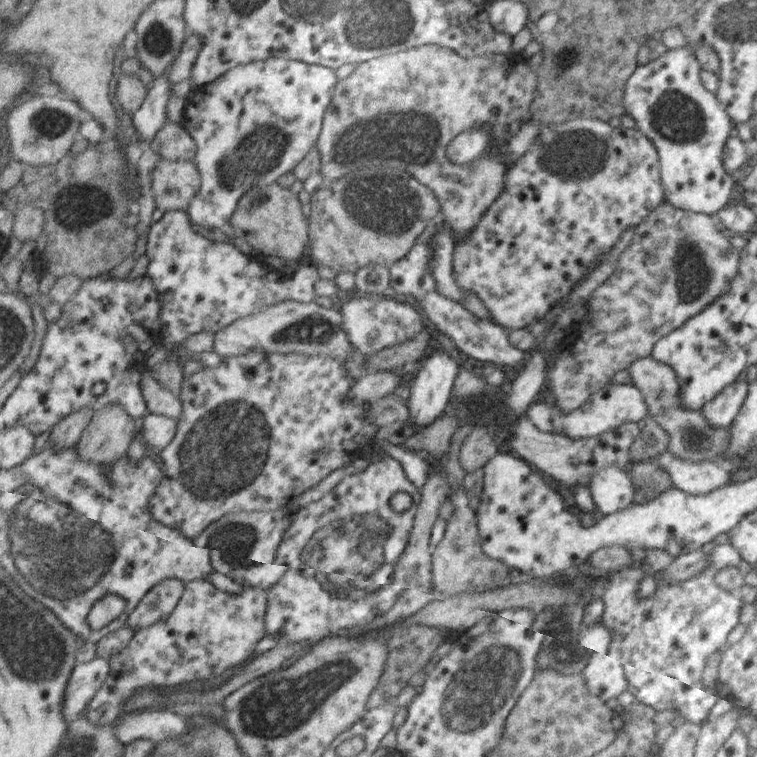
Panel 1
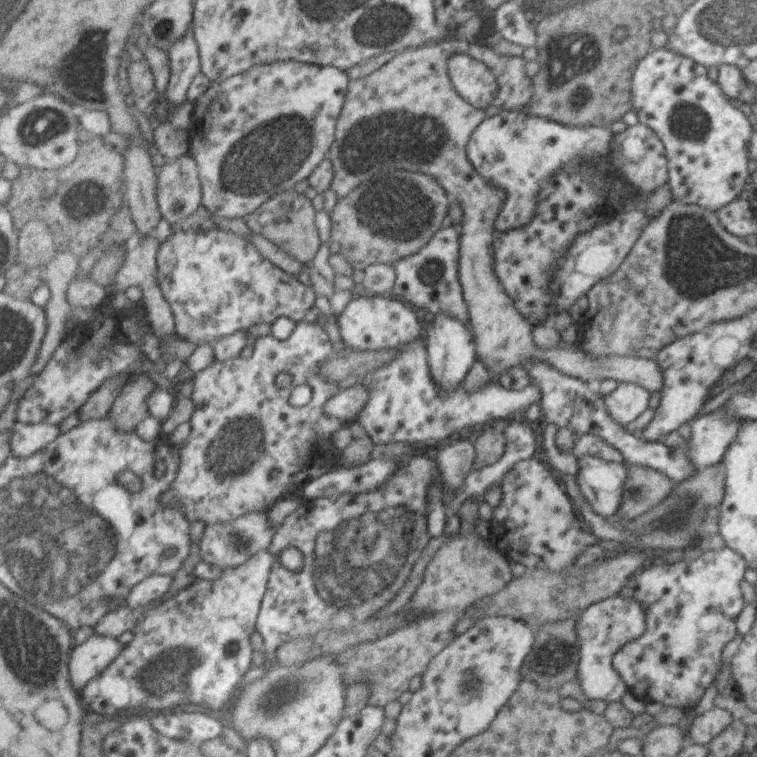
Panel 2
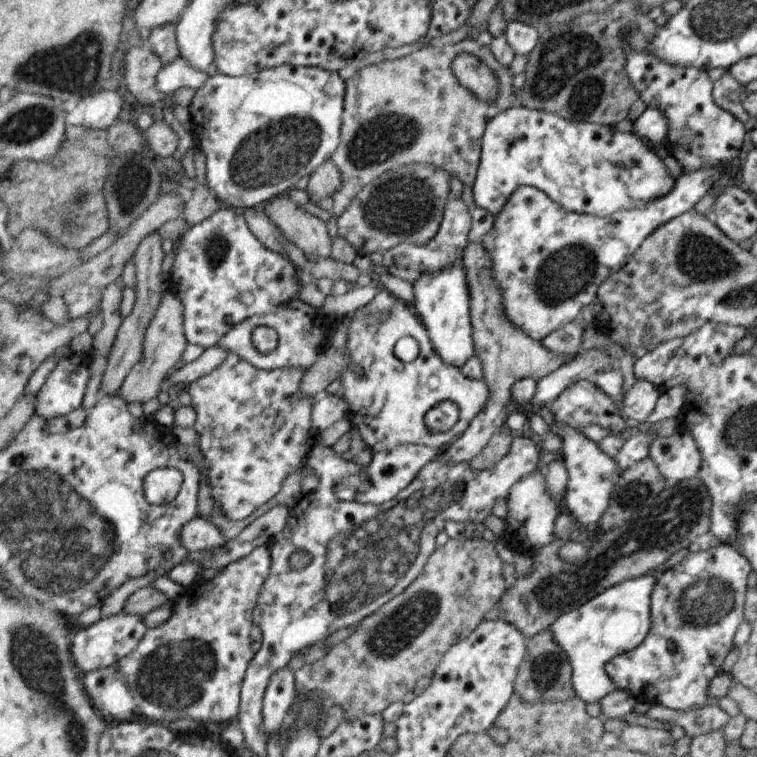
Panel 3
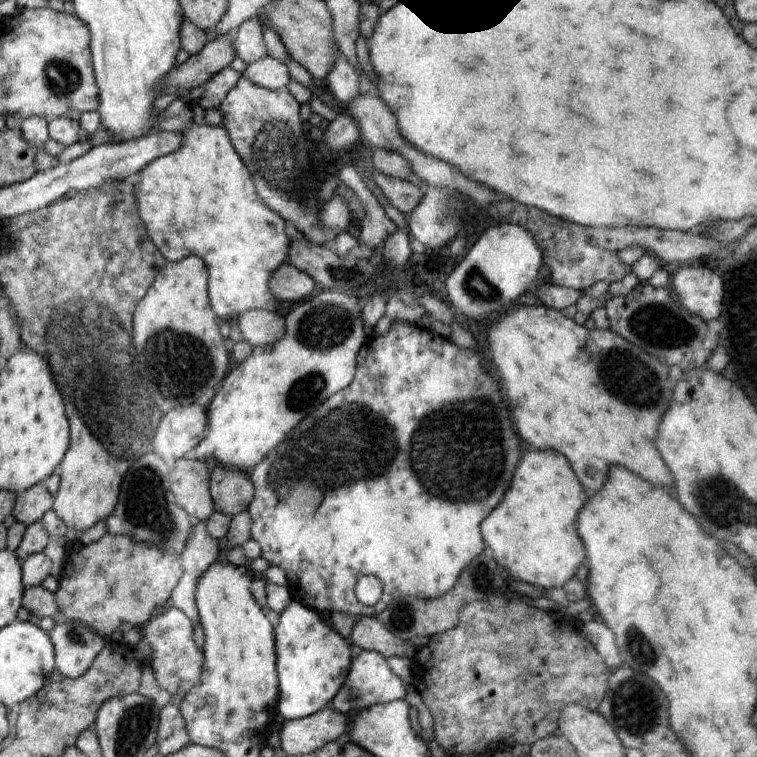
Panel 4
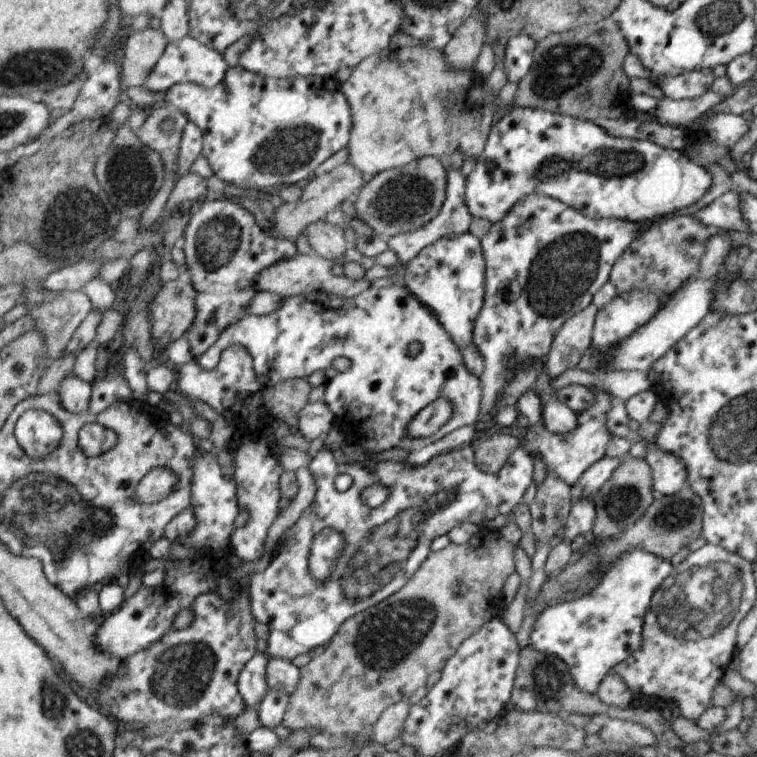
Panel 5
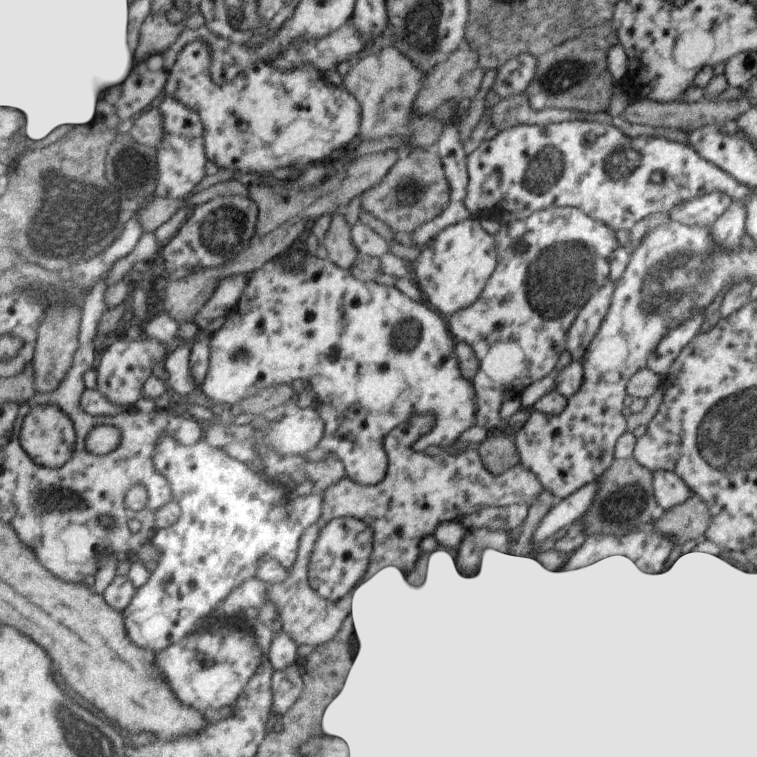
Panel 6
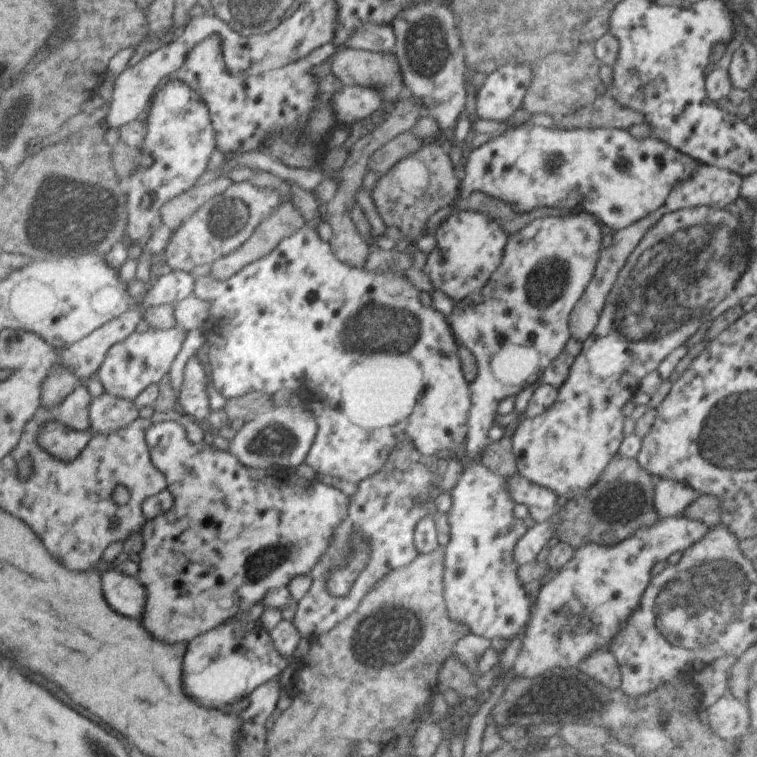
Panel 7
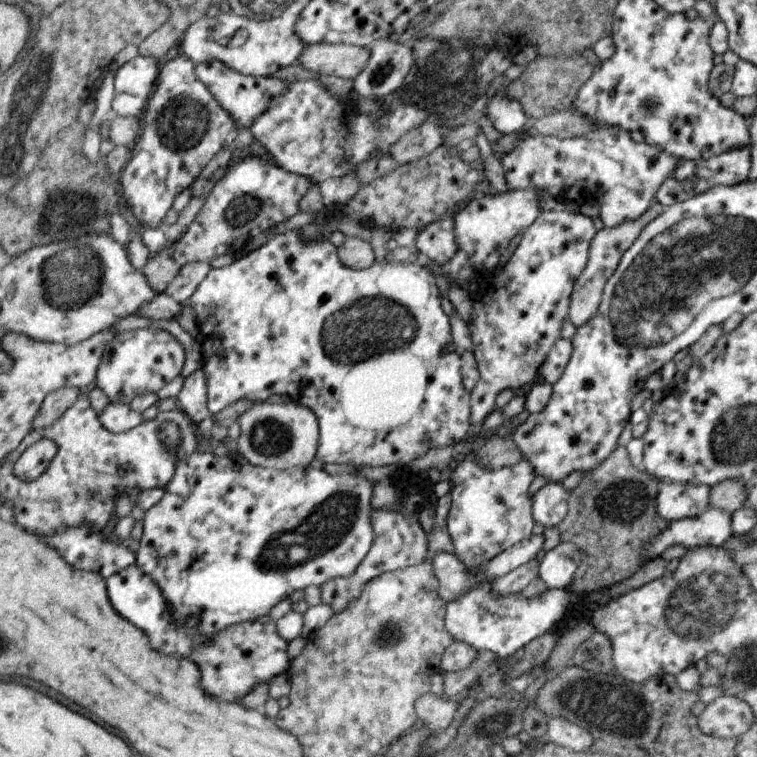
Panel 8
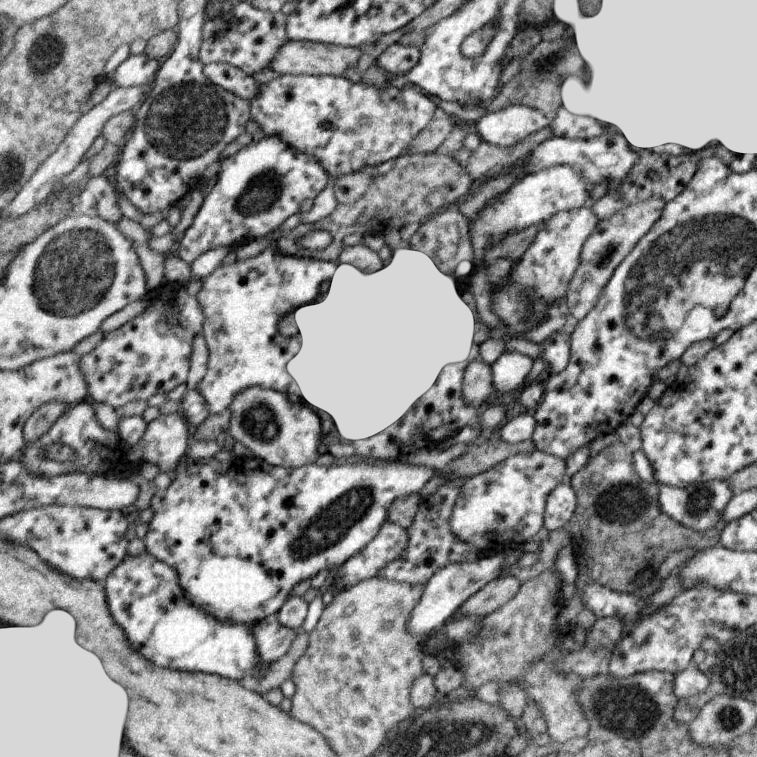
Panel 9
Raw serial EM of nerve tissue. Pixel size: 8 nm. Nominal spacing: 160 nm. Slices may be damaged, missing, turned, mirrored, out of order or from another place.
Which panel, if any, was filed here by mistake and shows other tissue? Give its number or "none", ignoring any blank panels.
4

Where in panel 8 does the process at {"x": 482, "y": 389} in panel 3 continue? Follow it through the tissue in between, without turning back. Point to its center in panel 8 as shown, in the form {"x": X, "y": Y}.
{"x": 370, "y": 350}

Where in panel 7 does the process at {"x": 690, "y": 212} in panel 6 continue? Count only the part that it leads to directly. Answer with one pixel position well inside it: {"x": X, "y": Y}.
{"x": 710, "y": 186}

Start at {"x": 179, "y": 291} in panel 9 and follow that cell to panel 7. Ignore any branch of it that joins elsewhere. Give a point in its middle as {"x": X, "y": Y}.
{"x": 144, "y": 360}

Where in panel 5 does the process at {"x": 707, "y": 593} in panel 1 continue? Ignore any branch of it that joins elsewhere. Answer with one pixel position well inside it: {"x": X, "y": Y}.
{"x": 691, "y": 633}

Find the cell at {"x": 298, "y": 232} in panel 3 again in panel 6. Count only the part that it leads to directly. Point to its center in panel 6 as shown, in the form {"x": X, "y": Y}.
{"x": 339, "y": 243}

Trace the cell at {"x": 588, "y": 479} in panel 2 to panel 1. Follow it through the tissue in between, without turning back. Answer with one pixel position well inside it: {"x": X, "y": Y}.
{"x": 611, "y": 489}

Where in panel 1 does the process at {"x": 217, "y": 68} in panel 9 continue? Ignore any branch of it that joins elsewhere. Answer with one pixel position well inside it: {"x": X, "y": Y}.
{"x": 260, "y": 121}

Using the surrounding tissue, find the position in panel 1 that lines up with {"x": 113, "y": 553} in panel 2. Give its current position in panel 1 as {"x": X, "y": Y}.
{"x": 121, "y": 555}

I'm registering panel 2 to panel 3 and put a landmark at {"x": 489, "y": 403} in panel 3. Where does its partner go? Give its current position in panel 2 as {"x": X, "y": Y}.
{"x": 489, "y": 403}

